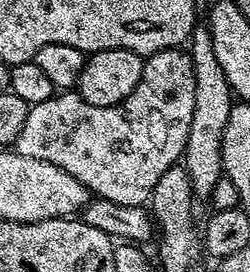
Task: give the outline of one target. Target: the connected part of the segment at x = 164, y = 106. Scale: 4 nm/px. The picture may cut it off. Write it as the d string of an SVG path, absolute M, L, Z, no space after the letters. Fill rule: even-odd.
M169 48L151 52L145 57L136 90L132 90L132 94L116 106L92 106L74 90L59 91L48 98L48 102L30 105L16 150L28 158L40 158L40 162L60 166L60 170L72 174L72 178L76 178L76 182L80 182L97 199L141 208L151 199L162 175L183 159L195 106L196 74L192 70L189 51Z

